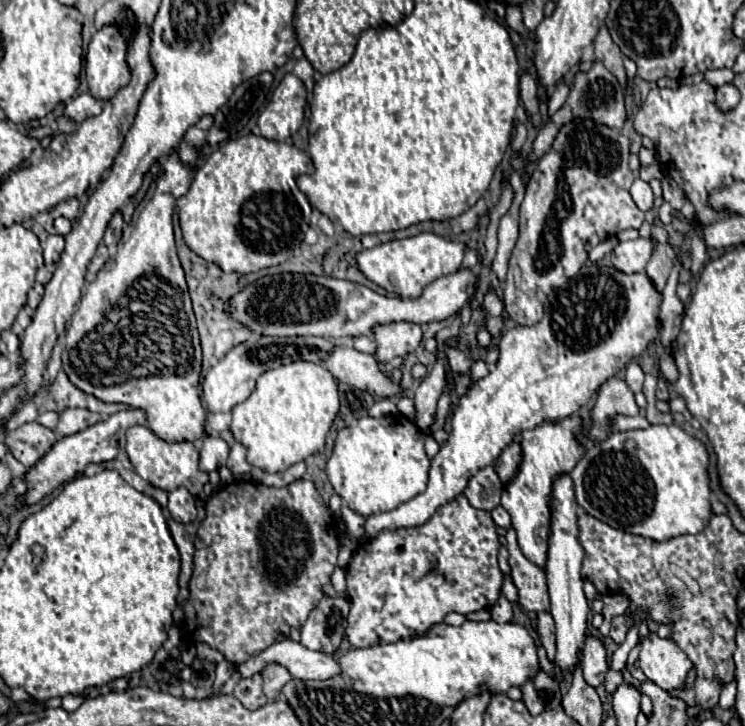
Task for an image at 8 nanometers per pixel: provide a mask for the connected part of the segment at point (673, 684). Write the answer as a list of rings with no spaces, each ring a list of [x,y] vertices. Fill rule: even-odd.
[[[649,633],[641,641],[639,665],[647,679],[667,691],[683,689],[687,683],[687,673],[693,669],[691,659],[677,647],[675,641],[659,639],[655,633]]]

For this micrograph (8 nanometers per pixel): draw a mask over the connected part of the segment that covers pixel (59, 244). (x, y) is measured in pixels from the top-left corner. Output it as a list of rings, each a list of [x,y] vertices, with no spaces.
[[[49,235],[47,241],[45,241],[45,247],[43,247],[43,255],[45,255],[45,263],[47,265],[53,265],[59,261],[59,255],[63,253],[63,247],[65,247],[65,241],[61,235]]]

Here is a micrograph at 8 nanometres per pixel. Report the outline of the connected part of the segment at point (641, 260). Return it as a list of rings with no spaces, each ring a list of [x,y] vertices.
[[[633,239],[633,241],[623,241],[617,245],[617,249],[613,251],[613,267],[617,267],[619,271],[631,275],[631,273],[639,273],[645,271],[645,265],[649,263],[653,249],[655,249],[657,241],[655,239]]]

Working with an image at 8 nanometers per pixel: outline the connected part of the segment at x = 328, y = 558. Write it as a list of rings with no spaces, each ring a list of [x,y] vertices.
[[[299,479],[293,481],[287,487],[267,487],[261,483],[251,483],[251,481],[233,481],[225,487],[221,487],[215,495],[211,495],[205,503],[205,519],[199,523],[197,527],[197,535],[195,535],[195,567],[193,567],[193,575],[189,581],[189,597],[183,603],[183,613],[185,613],[185,639],[191,643],[207,643],[209,647],[217,649],[227,661],[231,661],[233,665],[241,665],[245,663],[249,657],[255,657],[257,653],[265,651],[269,645],[273,645],[279,637],[289,637],[289,631],[301,629],[301,625],[305,623],[305,617],[309,617],[309,613],[317,607],[317,601],[321,601],[321,597],[325,597],[323,587],[331,583],[331,575],[333,569],[337,565],[337,551],[339,551],[339,539],[335,533],[335,521],[333,515],[329,511],[329,507],[325,505],[325,501],[321,499],[319,491],[315,489],[315,485],[307,479]]]

